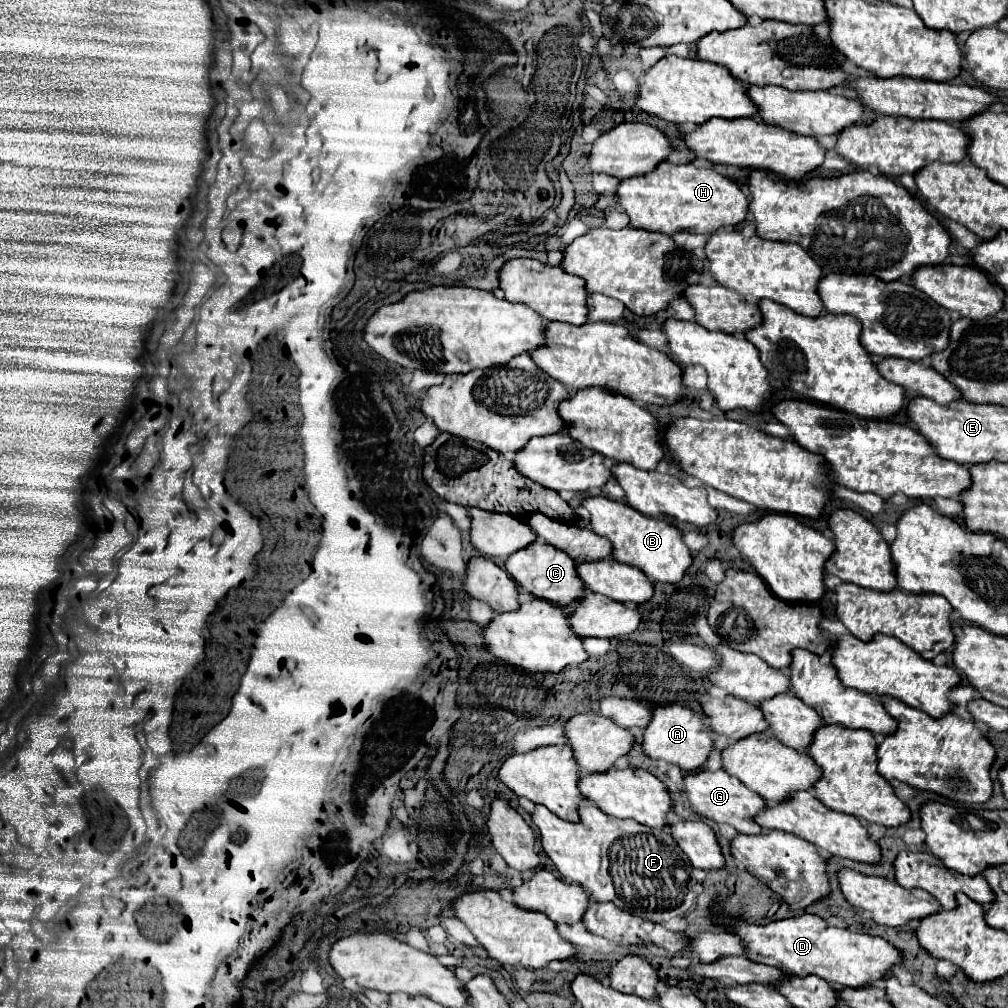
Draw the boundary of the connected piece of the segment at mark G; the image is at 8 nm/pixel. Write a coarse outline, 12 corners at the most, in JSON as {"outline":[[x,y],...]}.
{"outline":[[725,771],[685,777],[685,797],[699,815],[761,835],[759,793]]}

